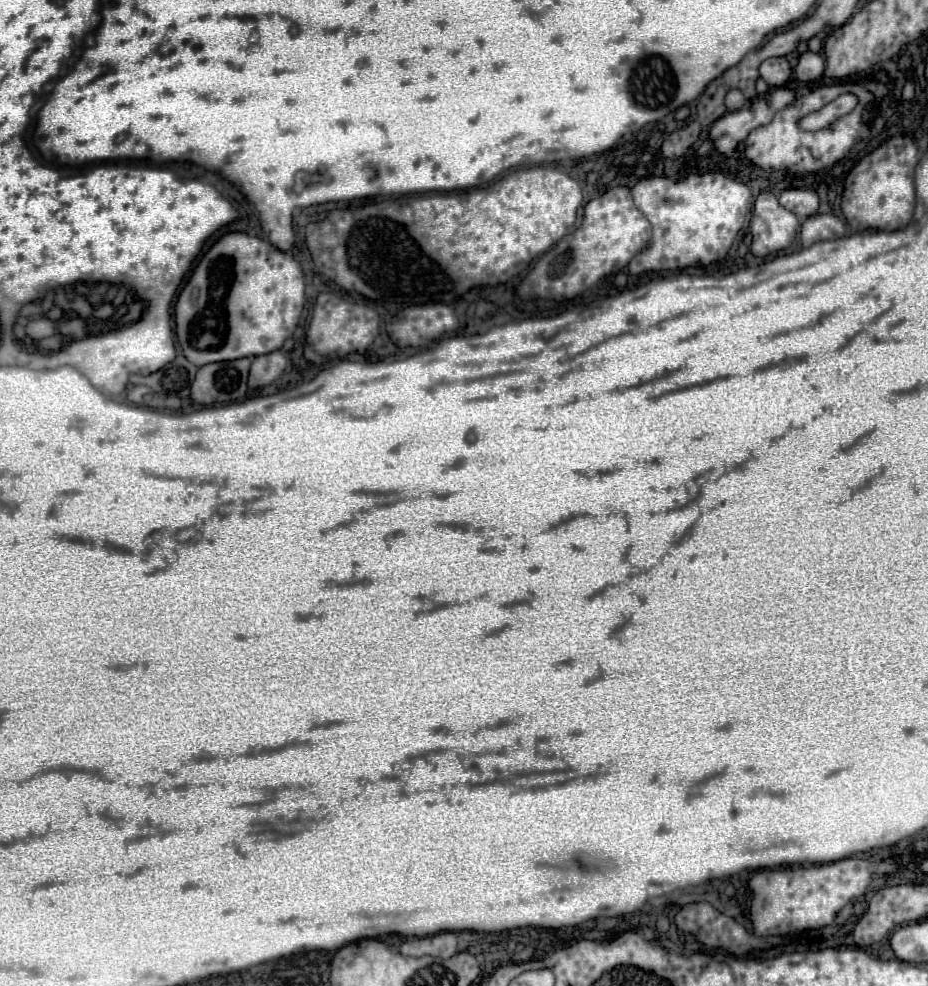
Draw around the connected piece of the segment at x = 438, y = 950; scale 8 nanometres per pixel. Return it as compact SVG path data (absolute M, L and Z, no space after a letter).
M437 933L431 937L409 939L401 945L401 953L411 955L411 957L433 955L433 957L447 959L457 953L457 935L455 933Z

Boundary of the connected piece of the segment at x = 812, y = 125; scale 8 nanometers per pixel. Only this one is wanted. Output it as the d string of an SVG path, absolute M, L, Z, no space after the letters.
M807 115L803 119L799 119L799 127L805 129L805 131L817 131L817 129L823 129L827 125L831 125L839 115Z

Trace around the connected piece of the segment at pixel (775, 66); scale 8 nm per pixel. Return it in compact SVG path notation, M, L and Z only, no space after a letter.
M771 57L765 59L759 67L759 75L771 85L771 87L781 87L783 83L787 83L789 75L791 75L791 67L789 61L785 57Z

